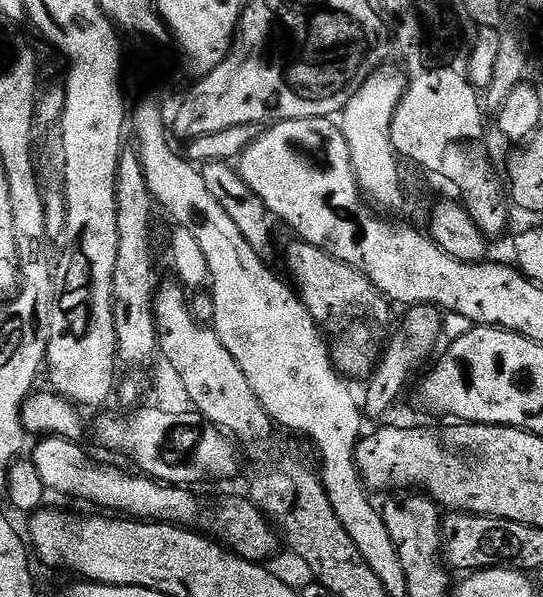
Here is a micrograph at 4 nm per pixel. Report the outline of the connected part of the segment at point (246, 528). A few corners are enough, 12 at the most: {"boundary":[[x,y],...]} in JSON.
{"boundary":[[43,436],[29,461],[52,495],[131,520],[198,527],[266,563],[280,549],[246,497],[199,514],[190,489],[102,466]]}

